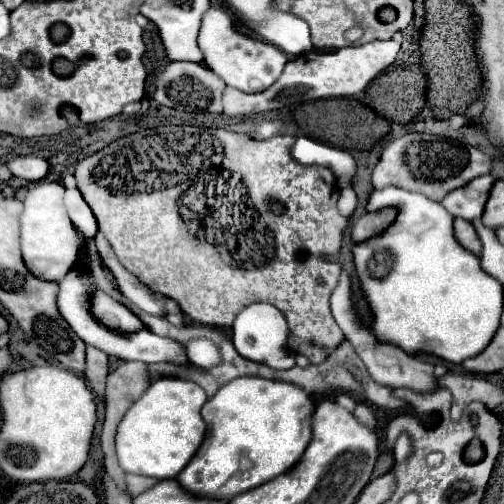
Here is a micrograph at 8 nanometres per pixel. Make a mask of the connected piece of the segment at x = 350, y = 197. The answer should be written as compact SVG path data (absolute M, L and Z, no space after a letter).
M343 189L341 195L339 195L339 201L337 201L337 209L343 217L351 217L353 211L357 207L357 197L355 197L355 191L353 189Z

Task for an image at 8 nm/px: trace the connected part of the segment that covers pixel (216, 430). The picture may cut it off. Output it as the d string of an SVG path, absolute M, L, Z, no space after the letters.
M239 377L223 385L213 399L203 405L203 419L207 423L207 437L191 463L179 473L177 481L191 493L209 499L233 499L239 493L255 489L277 475L291 469L303 455L311 441L311 415L315 403L305 391L299 391L295 383L283 383L263 377Z

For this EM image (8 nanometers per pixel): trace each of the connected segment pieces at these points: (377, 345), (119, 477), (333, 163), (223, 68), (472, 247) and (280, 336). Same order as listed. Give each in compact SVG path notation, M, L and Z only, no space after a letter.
M343 269L341 271L341 277L339 277L339 283L331 295L331 311L333 311L333 317L337 321L337 325L343 329L345 333L345 339L355 347L357 355L363 359L363 363L367 365L371 377L375 379L375 383L379 385L387 385L387 387L409 387L413 391L433 391L437 387L435 383L435 377L433 377L433 365L431 363L425 363L421 359L417 359L415 355L409 355L405 353L401 347L397 345L391 345L391 343L381 343L373 331L363 325L363 321L359 319L355 307L353 307L353 291L351 291L351 277L349 273Z
M121 363L113 373L107 375L107 413L105 413L105 423L103 423L103 431L101 431L101 449L105 453L105 471L107 475L111 475L113 483L129 497L133 497L127 491L125 485L125 471L119 467L117 463L117 455L115 455L115 431L119 421L123 419L123 415L127 413L127 409L131 407L131 403L135 403L135 399L139 399L143 395L143 391L147 391L147 387L151 385L151 373L147 371L145 363Z
M297 137L291 155L299 163L315 163L315 165L329 167L335 175L355 177L357 171L357 163L347 149L339 149L311 137Z
M211 7L209 11L203 13L203 21L201 21L201 29L199 29L199 47L205 55L205 63L227 85L231 85L243 93L265 91L279 79L279 75L289 59L279 47L239 33L231 25L231 21L233 21L231 15L219 7Z
M455 219L455 237L457 237L457 241L465 247L465 249L469 249L471 253L475 253L475 255L481 255L481 251L483 251L483 245L479 243L479 235L477 235L477 231L475 231L475 227L471 225L471 223L467 223L465 219Z
M253 303L245 307L233 325L233 345L239 351L241 357L267 365L275 371L281 369L291 369L295 365L295 357L285 351L285 341L287 341L287 321L283 313L267 303Z

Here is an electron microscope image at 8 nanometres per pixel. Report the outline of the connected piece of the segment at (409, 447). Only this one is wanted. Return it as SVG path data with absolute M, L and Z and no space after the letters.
M401 433L395 443L395 461L405 463L413 455L413 439L407 433Z

